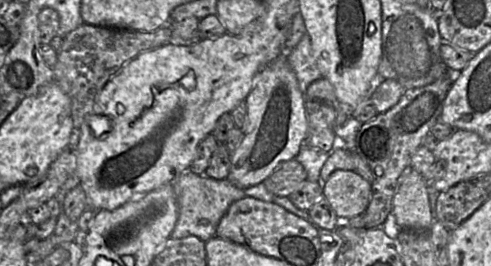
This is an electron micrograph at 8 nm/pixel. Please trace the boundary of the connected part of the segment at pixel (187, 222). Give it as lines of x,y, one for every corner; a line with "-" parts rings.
189,171
179,175
170,184
173,187
178,206
178,219
170,236
172,239
195,236
203,242
207,242
216,235
217,226
229,206
233,202
247,197
248,195
254,195
252,193
247,193
247,190
251,192
253,186
242,189
235,186
227,179
211,179

